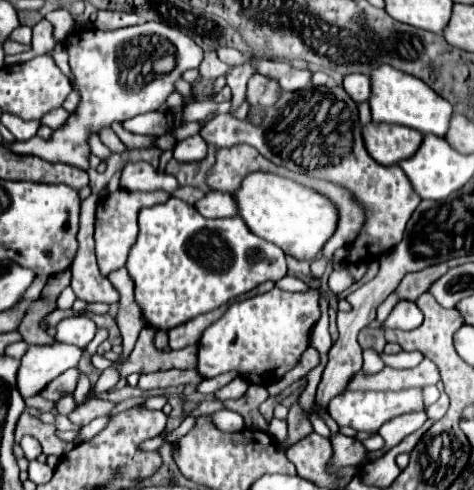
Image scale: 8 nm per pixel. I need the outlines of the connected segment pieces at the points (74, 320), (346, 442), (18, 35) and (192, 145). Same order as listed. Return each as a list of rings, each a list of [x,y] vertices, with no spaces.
[[[88,315],[66,317],[56,325],[56,341],[72,343],[78,347],[86,347],[96,335],[96,325]]]
[[[334,433],[330,437],[334,447],[332,467],[346,467],[346,465],[364,465],[366,463],[366,449],[358,439],[346,437],[342,433]]]
[[[20,25],[18,29],[14,29],[14,31],[12,31],[10,39],[12,39],[12,41],[18,41],[18,43],[22,43],[22,45],[30,45],[32,29],[30,29],[28,25]]]
[[[200,135],[178,141],[174,147],[174,159],[178,163],[198,163],[206,157],[206,141]]]

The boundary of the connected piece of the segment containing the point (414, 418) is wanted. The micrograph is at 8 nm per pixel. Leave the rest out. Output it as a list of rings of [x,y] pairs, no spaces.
[[[416,411],[416,413],[406,413],[406,415],[398,415],[394,419],[390,419],[388,423],[384,423],[378,433],[384,437],[386,441],[386,449],[398,445],[404,437],[408,437],[410,433],[414,433],[416,429],[420,429],[426,421],[426,411]]]

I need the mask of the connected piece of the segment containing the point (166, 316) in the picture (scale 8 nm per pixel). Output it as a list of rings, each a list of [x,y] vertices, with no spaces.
[[[170,197],[166,203],[144,207],[138,215],[138,225],[138,241],[130,249],[126,269],[136,285],[134,297],[142,311],[144,323],[154,331],[170,331],[206,311],[216,309],[232,297],[254,289],[262,281],[278,281],[286,275],[284,251],[254,235],[240,217],[206,219],[194,205]]]

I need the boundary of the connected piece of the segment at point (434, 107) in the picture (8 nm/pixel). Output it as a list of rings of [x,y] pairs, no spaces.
[[[380,65],[378,69],[374,69],[370,79],[372,79],[372,93],[368,103],[372,109],[374,123],[394,123],[416,129],[422,135],[432,133],[436,137],[446,137],[454,113],[452,105],[446,99],[438,97],[430,87],[422,85],[422,81],[418,81],[416,77],[398,73],[398,69],[390,69],[388,65]]]

